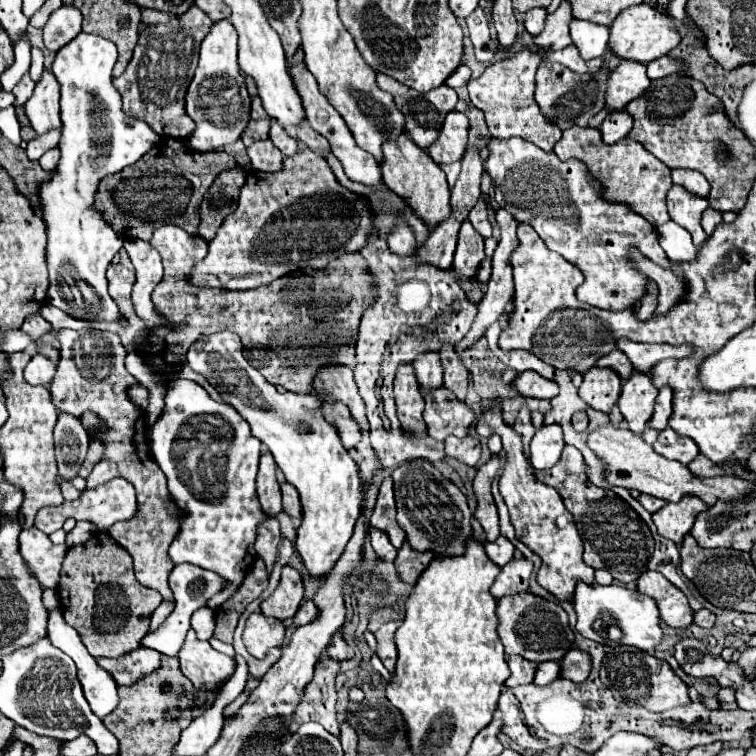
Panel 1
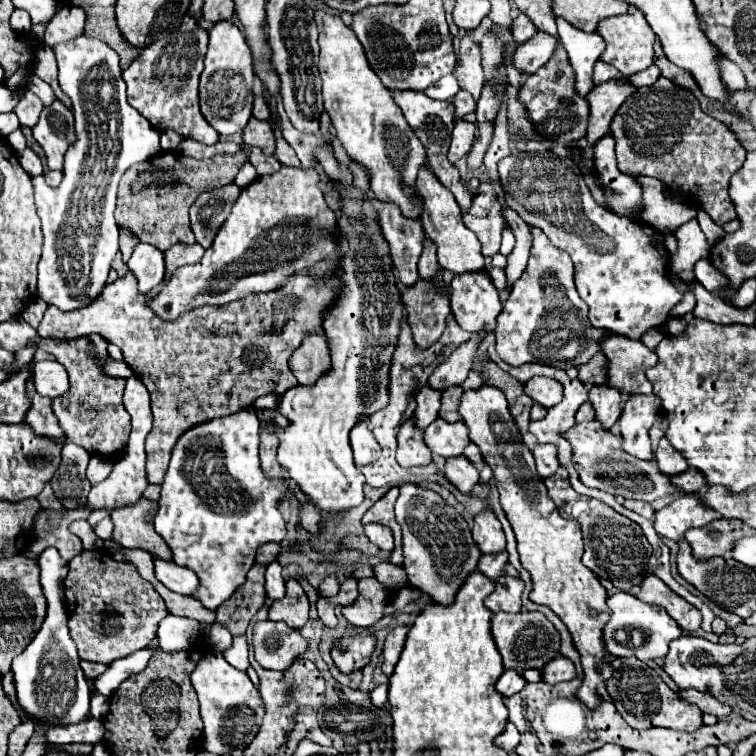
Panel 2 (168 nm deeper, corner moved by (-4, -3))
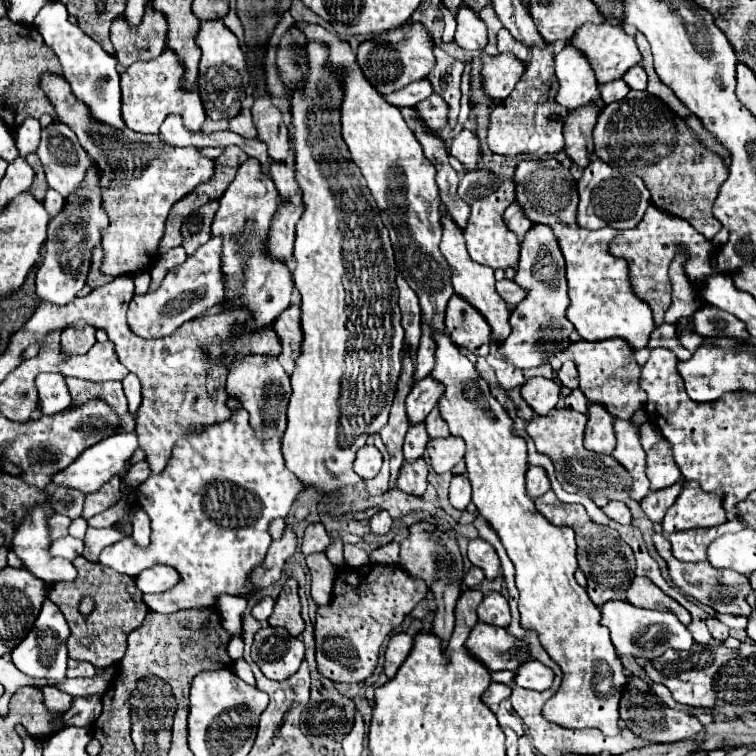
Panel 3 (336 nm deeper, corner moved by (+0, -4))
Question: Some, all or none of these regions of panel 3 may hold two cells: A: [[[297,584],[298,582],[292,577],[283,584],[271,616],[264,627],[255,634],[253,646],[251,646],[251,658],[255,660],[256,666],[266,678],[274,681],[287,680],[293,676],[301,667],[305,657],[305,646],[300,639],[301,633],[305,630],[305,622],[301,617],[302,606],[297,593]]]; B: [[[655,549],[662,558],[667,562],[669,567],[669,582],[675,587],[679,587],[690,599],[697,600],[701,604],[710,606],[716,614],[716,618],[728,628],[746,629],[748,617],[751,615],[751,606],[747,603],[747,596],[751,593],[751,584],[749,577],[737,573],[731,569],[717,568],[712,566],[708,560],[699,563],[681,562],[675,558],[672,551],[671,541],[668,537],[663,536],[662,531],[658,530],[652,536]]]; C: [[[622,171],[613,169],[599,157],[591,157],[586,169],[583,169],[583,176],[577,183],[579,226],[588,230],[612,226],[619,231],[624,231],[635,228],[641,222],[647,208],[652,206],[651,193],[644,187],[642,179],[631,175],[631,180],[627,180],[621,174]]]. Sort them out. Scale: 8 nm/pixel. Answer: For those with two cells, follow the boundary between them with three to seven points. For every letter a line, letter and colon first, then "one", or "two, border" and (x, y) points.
A: two, border (266, 624), (281, 626), (292, 635), (299, 637)
B: two, border (717, 613), (740, 614), (747, 617)
C: one

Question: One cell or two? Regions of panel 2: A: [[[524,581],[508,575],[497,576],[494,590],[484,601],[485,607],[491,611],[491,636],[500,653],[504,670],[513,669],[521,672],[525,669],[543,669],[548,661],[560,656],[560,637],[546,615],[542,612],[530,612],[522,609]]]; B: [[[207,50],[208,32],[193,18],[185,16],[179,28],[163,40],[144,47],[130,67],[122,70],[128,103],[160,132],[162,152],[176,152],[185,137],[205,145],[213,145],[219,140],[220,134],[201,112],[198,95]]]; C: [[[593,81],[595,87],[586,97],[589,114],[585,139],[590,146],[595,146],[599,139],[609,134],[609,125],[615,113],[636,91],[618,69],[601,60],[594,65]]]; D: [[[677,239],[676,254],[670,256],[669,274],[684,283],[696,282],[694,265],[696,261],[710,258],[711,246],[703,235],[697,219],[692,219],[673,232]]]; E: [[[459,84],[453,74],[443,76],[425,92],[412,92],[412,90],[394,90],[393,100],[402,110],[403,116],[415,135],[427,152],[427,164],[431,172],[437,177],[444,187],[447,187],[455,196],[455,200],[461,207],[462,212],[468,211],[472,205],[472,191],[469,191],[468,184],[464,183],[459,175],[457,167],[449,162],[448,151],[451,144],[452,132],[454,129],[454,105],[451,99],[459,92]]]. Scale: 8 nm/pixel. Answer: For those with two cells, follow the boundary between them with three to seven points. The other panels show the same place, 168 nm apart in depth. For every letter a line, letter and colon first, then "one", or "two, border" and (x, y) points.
A: two, border (523, 610), (518, 612), (500, 611), (492, 614)
B: two, border (160, 132), (165, 129), (174, 129), (183, 138)
C: two, border (626, 81), (611, 79), (595, 85)
D: one
E: two, border (425, 92), (431, 98), (449, 101)

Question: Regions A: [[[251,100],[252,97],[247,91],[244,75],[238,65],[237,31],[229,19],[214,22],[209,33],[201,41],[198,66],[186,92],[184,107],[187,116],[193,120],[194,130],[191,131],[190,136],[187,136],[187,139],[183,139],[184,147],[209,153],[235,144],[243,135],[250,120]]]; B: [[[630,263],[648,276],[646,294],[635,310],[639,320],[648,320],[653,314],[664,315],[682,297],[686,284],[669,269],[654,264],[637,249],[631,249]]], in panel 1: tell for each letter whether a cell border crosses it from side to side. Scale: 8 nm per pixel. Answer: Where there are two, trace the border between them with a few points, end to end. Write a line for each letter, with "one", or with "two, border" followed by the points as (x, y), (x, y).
A: one
B: two, border (648, 279), (650, 278), (658, 287), (658, 304), (655, 307), (655, 312)

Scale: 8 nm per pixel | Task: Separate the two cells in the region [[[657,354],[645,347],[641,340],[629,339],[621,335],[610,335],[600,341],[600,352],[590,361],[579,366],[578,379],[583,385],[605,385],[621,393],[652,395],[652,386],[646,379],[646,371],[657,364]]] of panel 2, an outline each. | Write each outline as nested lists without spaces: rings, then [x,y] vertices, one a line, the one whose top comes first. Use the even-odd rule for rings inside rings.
[[[610,335],[600,341],[600,352],[607,358],[605,386],[621,393],[652,395],[646,371],[657,364],[657,354],[645,347],[641,340]]]
[[[597,352],[591,357],[590,361],[579,366],[578,379],[583,385],[600,386],[604,385],[607,379],[607,358],[604,358],[603,352]]]

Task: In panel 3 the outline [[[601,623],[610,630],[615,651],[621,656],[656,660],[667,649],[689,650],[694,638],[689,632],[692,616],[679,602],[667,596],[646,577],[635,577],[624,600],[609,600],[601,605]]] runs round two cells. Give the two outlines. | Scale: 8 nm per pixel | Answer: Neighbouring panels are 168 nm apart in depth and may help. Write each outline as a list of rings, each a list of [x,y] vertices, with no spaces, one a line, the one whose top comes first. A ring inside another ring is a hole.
[[[635,577],[626,593],[626,601],[638,608],[660,610],[660,612],[671,612],[680,620],[681,624],[688,627],[692,616],[679,602],[667,596],[646,577]]]
[[[609,600],[601,605],[601,623],[610,630],[610,639],[615,651],[621,656],[635,656],[645,661],[656,660],[667,649],[689,650],[694,638],[688,627],[671,612],[660,612],[648,608],[638,608],[624,600]]]

